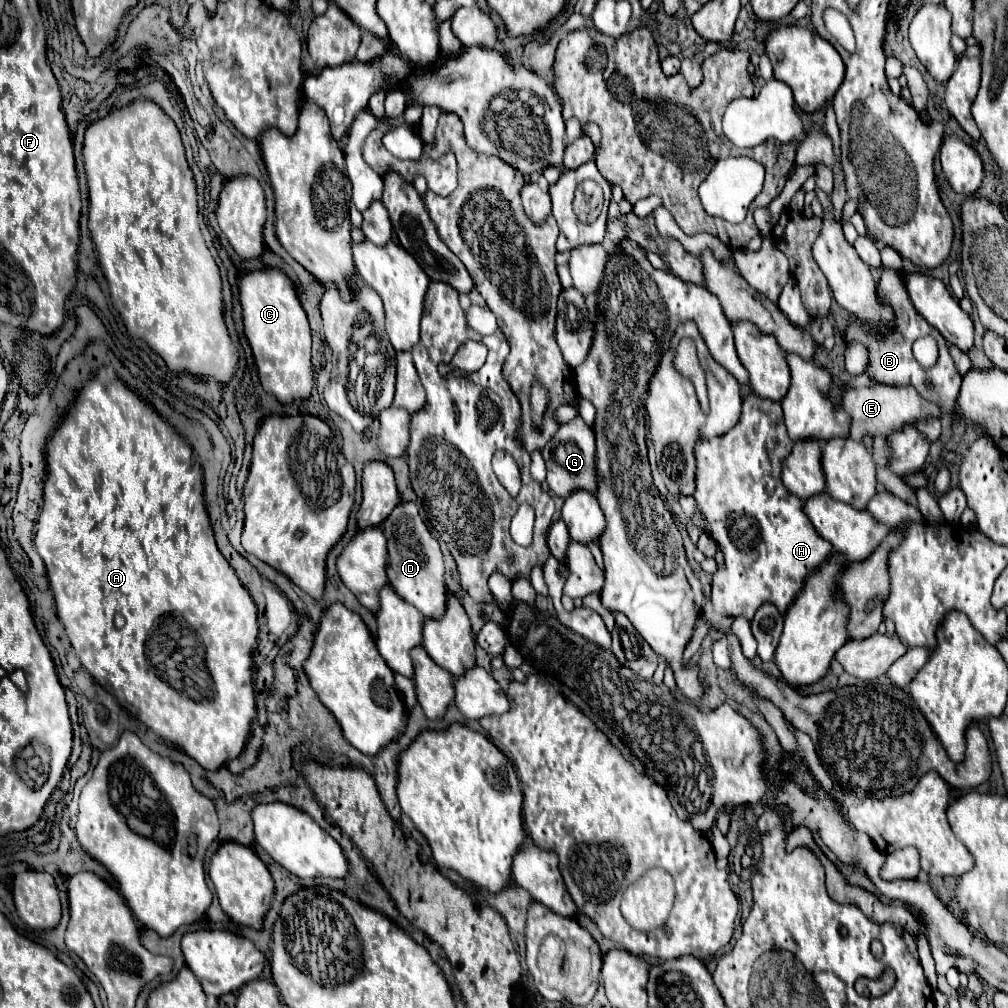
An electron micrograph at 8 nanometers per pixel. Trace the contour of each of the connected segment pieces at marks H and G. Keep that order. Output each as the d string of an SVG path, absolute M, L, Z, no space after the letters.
M749 394L743 400L743 412L737 426L733 426L727 434L719 438L703 438L697 440L695 446L695 460L697 460L697 474L695 474L695 502L699 514L705 518L707 534L715 540L719 552L723 554L725 566L715 572L713 576L713 608L721 614L729 614L733 618L743 616L751 620L757 608L765 602L771 602L779 608L781 614L787 612L791 602L795 600L797 592L803 588L807 576L819 568L833 552L831 544L823 540L813 524L807 520L803 512L803 502L787 492L781 482L781 462L791 452L793 440L787 436L783 424L781 404L773 400L763 400L755 394Z
M575 396L571 402L571 406L575 406L578 412L575 420L561 426L557 434L549 440L549 444L543 448L543 460L547 466L547 484L551 492L561 498L565 498L571 490L577 488L595 492L595 436L579 414L580 399L581 396Z

